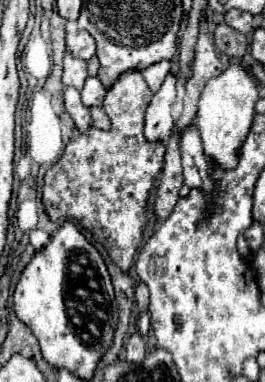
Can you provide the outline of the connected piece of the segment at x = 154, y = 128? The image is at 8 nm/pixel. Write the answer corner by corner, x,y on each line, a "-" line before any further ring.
172,74
166,76
164,84
160,90
154,94
152,102
148,104
146,110
146,120
144,120
144,136
146,140
152,142
166,142
174,130
174,120
172,120
172,104
176,98
176,78

